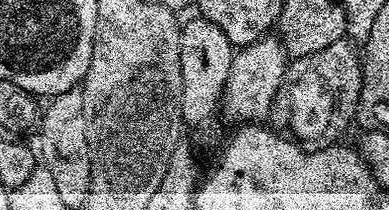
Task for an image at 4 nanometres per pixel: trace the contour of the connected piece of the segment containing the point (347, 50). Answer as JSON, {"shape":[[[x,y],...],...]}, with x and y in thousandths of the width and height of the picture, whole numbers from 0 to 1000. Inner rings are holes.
{"shape":[[[879,195],[861,214],[841,214],[841,233],[820,233],[820,252],[756,276],[740,305],[728,405],[717,405],[717,443],[707,443],[702,467],[689,600],[715,643],[751,662],[787,719],[825,719],[835,700],[859,695],[874,667],[866,657],[895,614],[897,581],[902,595],[918,562],[925,419],[928,262],[905,200]]]}

